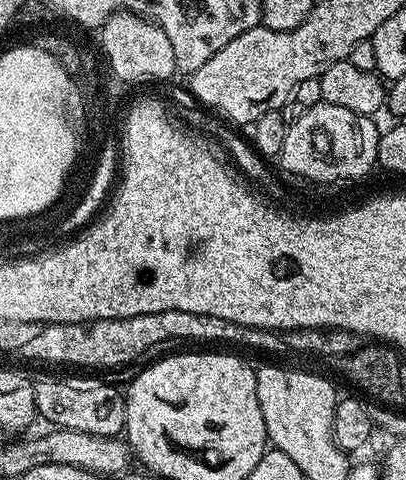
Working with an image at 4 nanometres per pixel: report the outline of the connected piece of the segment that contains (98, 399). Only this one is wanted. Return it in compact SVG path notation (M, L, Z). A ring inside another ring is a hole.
M43 373L40 379L36 378L34 380L35 384L35 410L37 412L38 418L40 420L44 419L45 422L51 423L52 428L62 429L65 431L76 431L77 433L93 433L97 437L109 437L114 439L116 437L122 436L124 434L125 428L127 426L127 400L125 398L124 392L122 390L118 391L111 383L102 383L102 378L99 377L84 377L79 373Z

